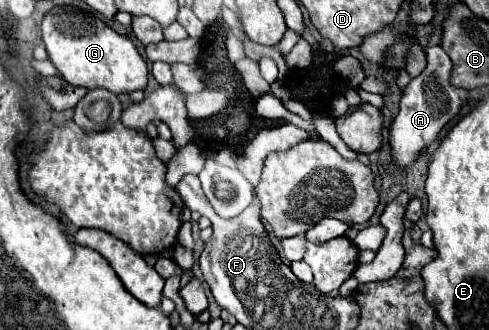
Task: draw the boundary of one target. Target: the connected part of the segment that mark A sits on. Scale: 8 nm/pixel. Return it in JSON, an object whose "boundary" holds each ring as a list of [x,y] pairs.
{"boundary":[[[429,48],[427,52],[427,68],[421,76],[413,78],[411,84],[405,88],[399,114],[395,116],[389,128],[389,144],[391,144],[391,160],[401,168],[409,168],[419,154],[423,154],[439,136],[439,132],[459,114],[461,106],[467,102],[469,92],[451,86],[451,60],[443,48]]]}

